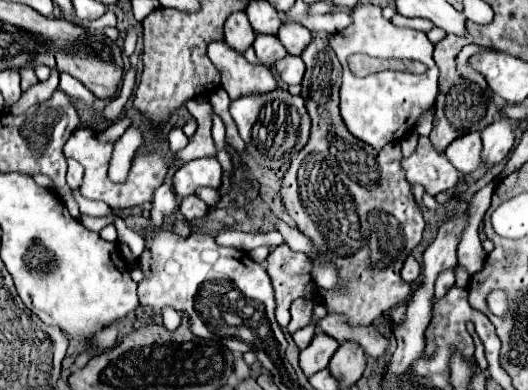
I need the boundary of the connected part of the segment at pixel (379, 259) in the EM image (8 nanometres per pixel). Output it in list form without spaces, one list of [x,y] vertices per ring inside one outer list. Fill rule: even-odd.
[[[316,32],[316,34],[314,34],[314,40],[312,40],[312,42],[308,44],[308,48],[302,52],[302,60],[304,60],[304,64],[306,64],[306,74],[304,74],[304,80],[302,80],[302,94],[300,94],[300,96],[306,100],[306,110],[308,110],[310,120],[312,120],[312,130],[310,130],[310,140],[308,140],[306,148],[302,148],[302,152],[298,152],[298,156],[294,156],[290,168],[288,168],[286,176],[284,176],[282,200],[284,200],[284,206],[286,206],[288,214],[290,214],[292,220],[298,224],[298,230],[300,230],[302,234],[306,234],[308,238],[312,238],[312,242],[316,244],[316,248],[318,248],[320,252],[324,252],[324,254],[328,256],[328,260],[332,260],[332,262],[342,270],[340,274],[342,274],[342,278],[346,280],[346,290],[342,290],[342,288],[338,288],[338,290],[328,290],[328,292],[318,290],[318,300],[320,300],[320,298],[324,300],[324,304],[328,306],[328,312],[340,312],[340,314],[344,314],[344,316],[348,318],[348,324],[354,324],[354,326],[362,326],[362,324],[364,324],[364,326],[366,326],[366,324],[372,324],[374,318],[378,318],[378,316],[384,314],[386,310],[398,306],[400,302],[406,302],[408,296],[412,294],[412,284],[406,284],[406,282],[400,278],[400,268],[402,268],[404,258],[406,258],[406,256],[410,254],[410,250],[414,248],[414,244],[418,244],[420,238],[422,238],[424,218],[422,218],[422,212],[420,212],[418,204],[414,202],[412,192],[410,192],[412,186],[406,182],[404,172],[402,172],[402,168],[400,168],[400,160],[402,160],[400,144],[388,144],[388,146],[382,148],[382,150],[374,150],[374,148],[370,148],[368,144],[364,144],[362,140],[356,140],[356,138],[348,132],[348,128],[346,128],[342,116],[340,116],[340,108],[338,108],[338,90],[340,90],[342,68],[340,68],[340,62],[338,62],[338,58],[336,58],[336,54],[334,54],[332,48],[328,46],[328,34],[326,34],[326,32]]]

